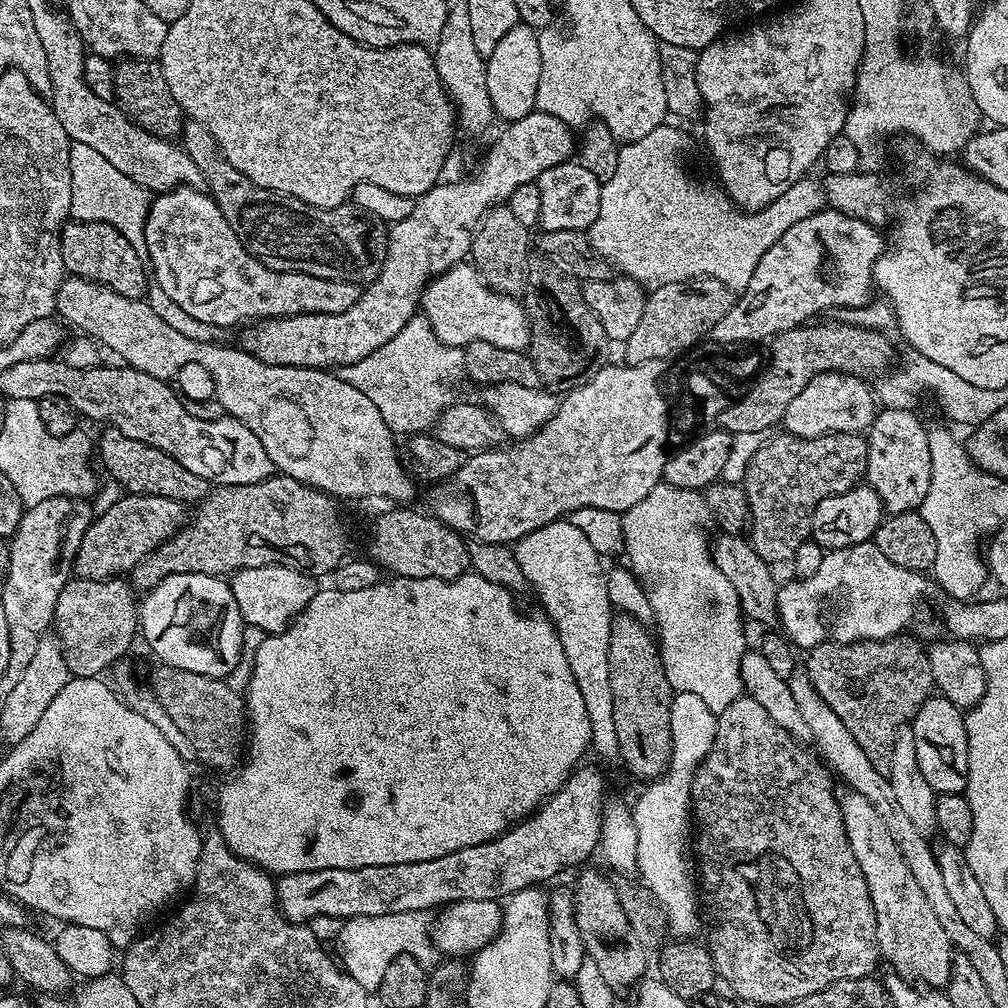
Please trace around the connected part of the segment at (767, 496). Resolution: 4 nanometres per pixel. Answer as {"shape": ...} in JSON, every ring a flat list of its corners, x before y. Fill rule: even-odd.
{"shape":[[832,432,829,436,815,436,807,440,801,436,789,436,787,434,779,434,773,440,768,440,752,457,748,460,748,465,744,468,744,480,742,479,742,487,746,498,748,499,748,515,750,517,750,543,752,549,769,564,769,566,777,566,776,564,787,565,795,558,795,552,803,543,810,540,812,534,812,515,818,506,818,502,822,502,822,498,830,498,839,492,845,492,851,488,857,487,865,479,864,471,866,470,866,462,868,461,868,441,859,432]]}

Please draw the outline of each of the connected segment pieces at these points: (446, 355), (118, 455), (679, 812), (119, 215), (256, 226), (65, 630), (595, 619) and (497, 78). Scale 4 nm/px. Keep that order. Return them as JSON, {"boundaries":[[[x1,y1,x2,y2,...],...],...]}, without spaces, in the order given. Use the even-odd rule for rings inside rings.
{"boundaries":[[[417,314,410,322,406,322,406,326,402,326,402,330,398,330,398,334,394,334,394,338,390,338,390,342,386,342,386,346,374,350,374,354,358,362,341,364,338,374,343,380,350,382,354,390,362,390,362,394,366,394,366,398,370,398,370,402,378,406,378,414,382,414,386,426,390,426,393,433,424,434,435,425,440,415,453,403,452,379,456,375,458,377,461,375,463,366,464,349,452,348,444,344,436,337,423,315]],[[105,427,101,432,104,433,100,436,100,444,98,440,98,456,100,452,100,460,109,472,108,476,119,484,125,493,174,498,185,506,195,505,208,495,209,481,192,473,191,470,186,470,186,466,170,458,170,454,146,442,138,442,138,438,126,438,126,434,122,434,117,428]],[[680,692,673,695,670,710,670,762,664,773,645,787,648,789,637,798,636,804,631,805,634,826,638,832,636,872,641,876,639,879,643,887,664,907,669,933,676,938,695,937,696,927,699,924,701,927,702,924,694,872,693,869,692,872,688,869,692,783,698,766,704,761,714,742,716,717,697,695]],[[72,144,70,150,70,174,72,175,72,189,70,190,70,202,72,211,70,213,73,221,79,222,102,222,114,226,134,246,138,255,147,257,146,246,146,218,148,217,148,206,150,193,147,188,138,186,134,178,126,178,122,170,118,170,98,150,90,146]],[[185,119,182,147,194,158,194,166,206,181,208,195,222,210,222,218,230,222,230,230,238,234,244,249,258,262,275,272,311,274,361,286,378,278,388,257,388,233,383,223,361,214,348,202,336,208,319,208,250,182,220,153,214,134,197,120]],[[79,578,69,579,66,586,62,586,62,594,58,594,58,606,54,610,54,635,60,642,60,649,62,654,66,658,66,666,68,667,69,673,73,677,78,676,95,676,99,677,100,672,107,670,111,664,116,664,128,651,132,648,132,643,138,640,138,596,134,591,131,583,124,578,111,578,108,580,81,580]],[[568,518,553,520,526,534,516,541,514,551,529,589,536,591,544,607,543,615,552,621,562,642,566,662,570,662,570,674,574,674,574,682,578,682,578,690,582,690,582,702,586,702,586,714,590,718,591,751,596,751,604,760,615,761,620,747,614,730,614,694,610,694,608,661,614,607,607,597,606,568,600,565,602,558,594,546,590,546,586,534]],[[518,23,511,28,510,32,501,39,491,54,485,59,486,68,486,90,489,91,490,102,493,113,500,115,507,123,524,118,526,114,535,111,538,83,541,77,541,48,537,31,525,24]]]}

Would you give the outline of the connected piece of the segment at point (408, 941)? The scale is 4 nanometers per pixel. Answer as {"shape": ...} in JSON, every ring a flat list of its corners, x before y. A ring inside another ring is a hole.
{"shape":[[403,912,402,914,382,914,381,916,354,916,343,921,340,927,340,948,344,951,342,967,351,974,354,982,370,994,379,989,382,974,398,954,410,954,426,966,433,963,434,940,430,935,428,912]]}

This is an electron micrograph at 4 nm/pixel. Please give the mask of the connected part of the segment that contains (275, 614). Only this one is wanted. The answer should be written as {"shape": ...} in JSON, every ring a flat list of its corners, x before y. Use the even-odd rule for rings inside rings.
{"shape":[[281,564,247,568,235,573,230,583,245,625,258,626,265,634,283,632,304,611,318,590,317,581,308,573]]}

